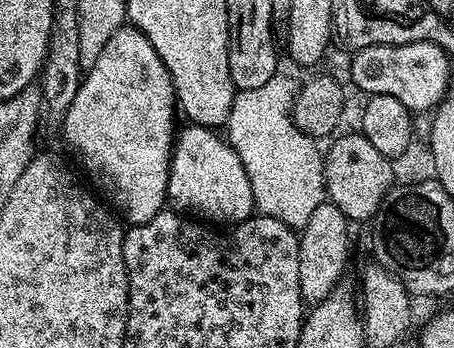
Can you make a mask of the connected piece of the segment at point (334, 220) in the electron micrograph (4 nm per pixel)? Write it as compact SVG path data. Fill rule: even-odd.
M325 202L310 214L310 222L299 233L300 238L300 269L298 282L300 283L300 297L305 305L315 306L322 303L336 285L345 277L344 267L348 264L348 227L350 221L331 202Z

